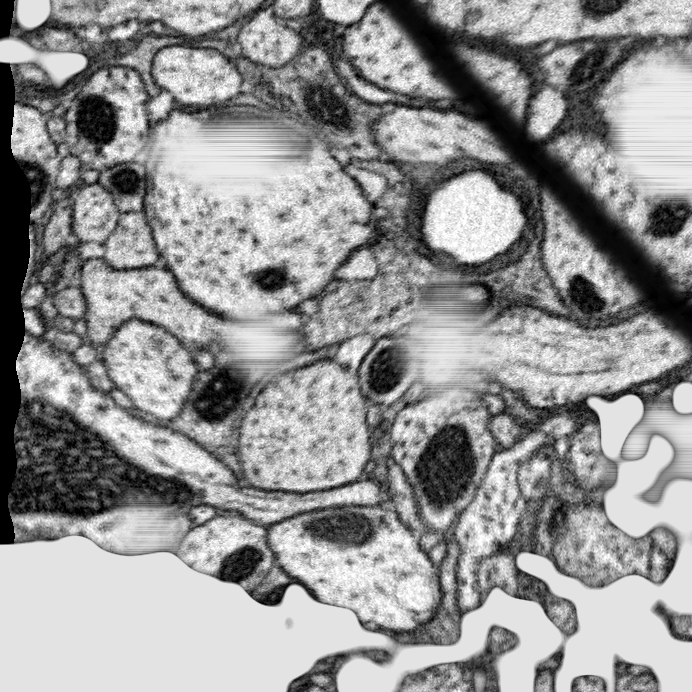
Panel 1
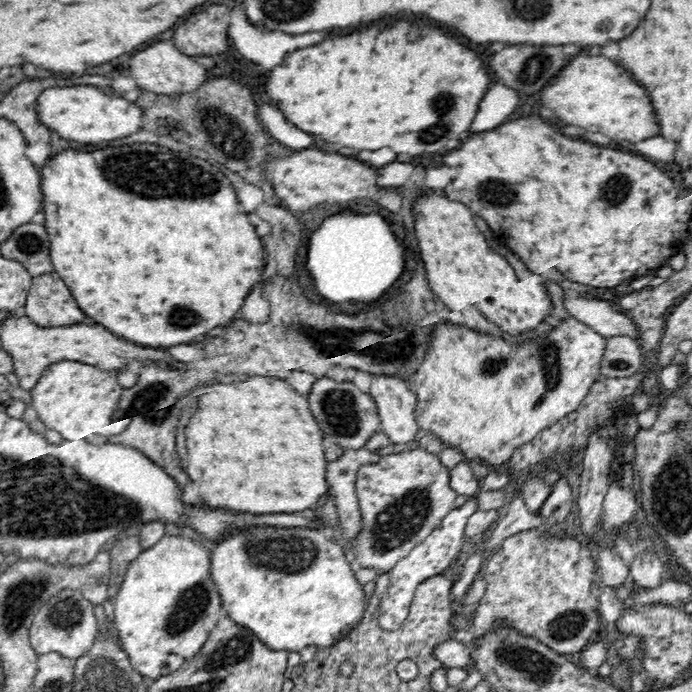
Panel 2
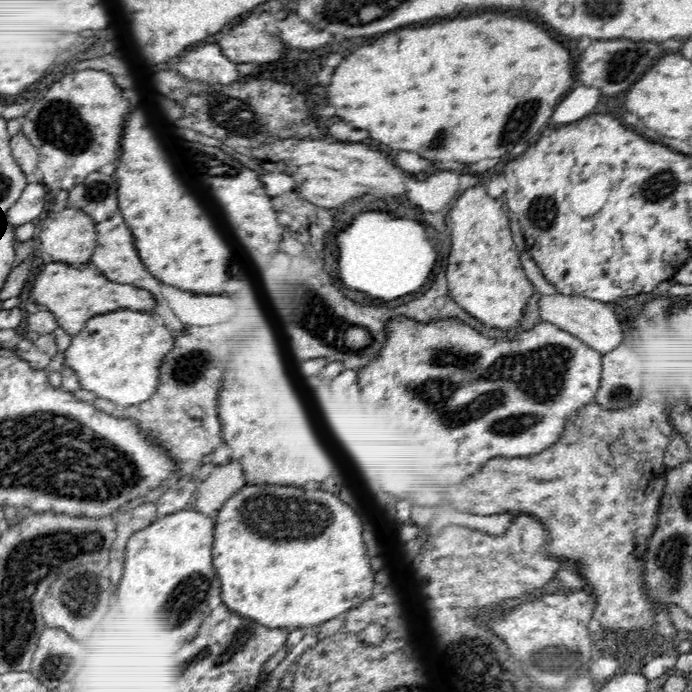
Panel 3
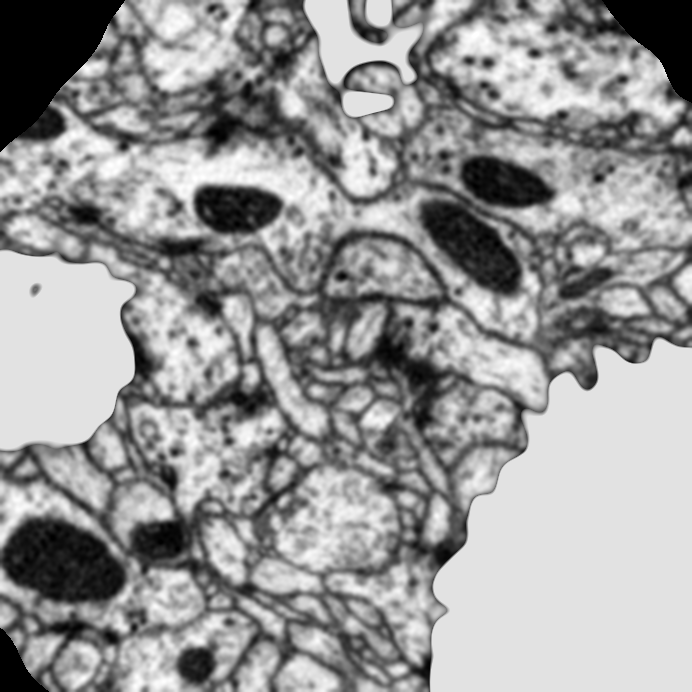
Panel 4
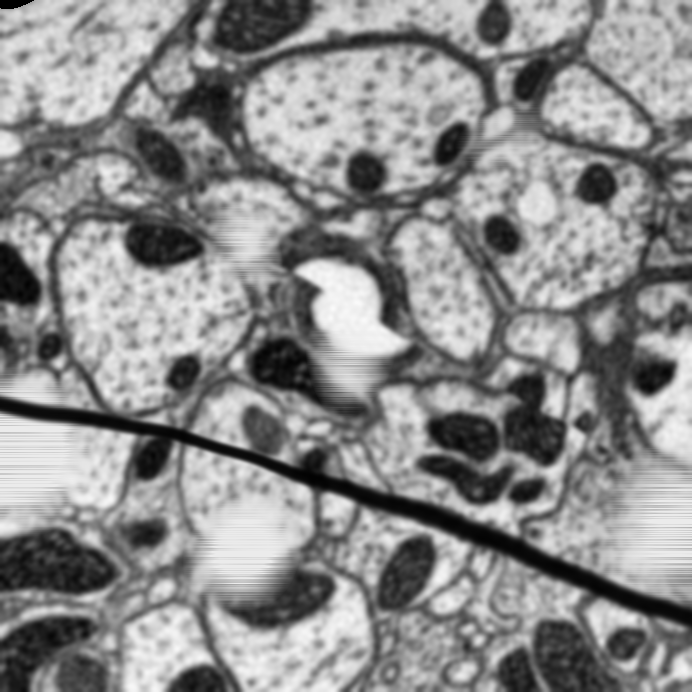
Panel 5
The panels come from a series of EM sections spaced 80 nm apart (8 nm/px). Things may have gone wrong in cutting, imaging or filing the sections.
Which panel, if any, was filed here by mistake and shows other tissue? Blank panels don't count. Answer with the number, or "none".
4

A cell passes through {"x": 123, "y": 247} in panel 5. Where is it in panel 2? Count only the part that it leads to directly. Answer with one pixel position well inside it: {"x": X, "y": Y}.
{"x": 157, "y": 255}

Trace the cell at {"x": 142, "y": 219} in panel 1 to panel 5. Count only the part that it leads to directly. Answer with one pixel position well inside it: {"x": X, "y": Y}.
{"x": 78, "y": 403}

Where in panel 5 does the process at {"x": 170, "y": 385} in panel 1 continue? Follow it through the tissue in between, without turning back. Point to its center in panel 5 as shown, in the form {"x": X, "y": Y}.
{"x": 94, "y": 460}

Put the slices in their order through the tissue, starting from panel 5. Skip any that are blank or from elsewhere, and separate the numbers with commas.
5, 3, 2, 1

